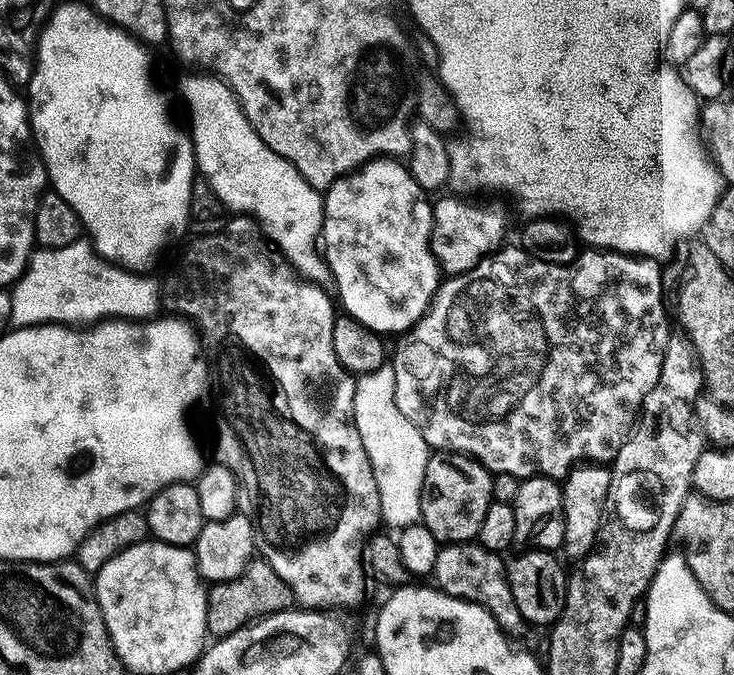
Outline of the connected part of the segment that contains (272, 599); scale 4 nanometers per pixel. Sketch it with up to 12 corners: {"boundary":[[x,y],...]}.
{"boundary":[[263,558],[212,584],[209,637],[229,636],[294,601]]}

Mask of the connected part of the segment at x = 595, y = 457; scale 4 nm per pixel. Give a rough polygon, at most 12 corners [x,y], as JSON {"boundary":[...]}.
{"boundary":[[501,247],[391,353],[429,449],[615,460],[670,339],[655,260]]}

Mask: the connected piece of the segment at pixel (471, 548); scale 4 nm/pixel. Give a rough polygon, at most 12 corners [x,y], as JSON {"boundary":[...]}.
{"boundary":[[478,542],[445,544],[431,579],[482,606],[509,637],[526,631],[508,569]]}

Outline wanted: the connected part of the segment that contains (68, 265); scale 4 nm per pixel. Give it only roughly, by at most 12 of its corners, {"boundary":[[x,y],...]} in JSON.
{"boundary":[[84,238],[40,248],[12,324],[147,320],[161,285]]}

